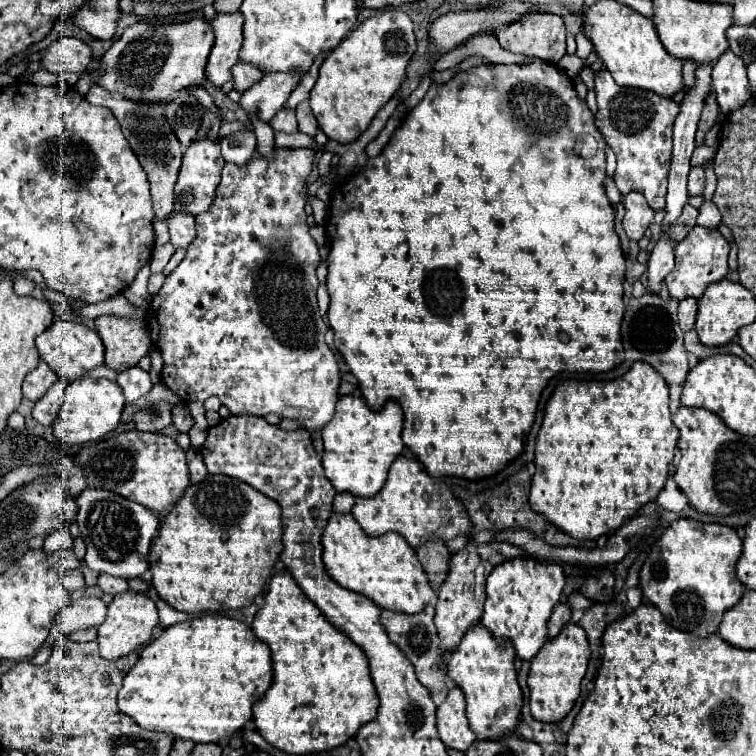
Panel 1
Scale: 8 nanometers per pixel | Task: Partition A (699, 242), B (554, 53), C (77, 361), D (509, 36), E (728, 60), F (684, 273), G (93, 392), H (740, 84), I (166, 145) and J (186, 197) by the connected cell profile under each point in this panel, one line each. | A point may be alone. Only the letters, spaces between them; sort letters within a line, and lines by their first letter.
A F
B D
C
E H
G
I
J

